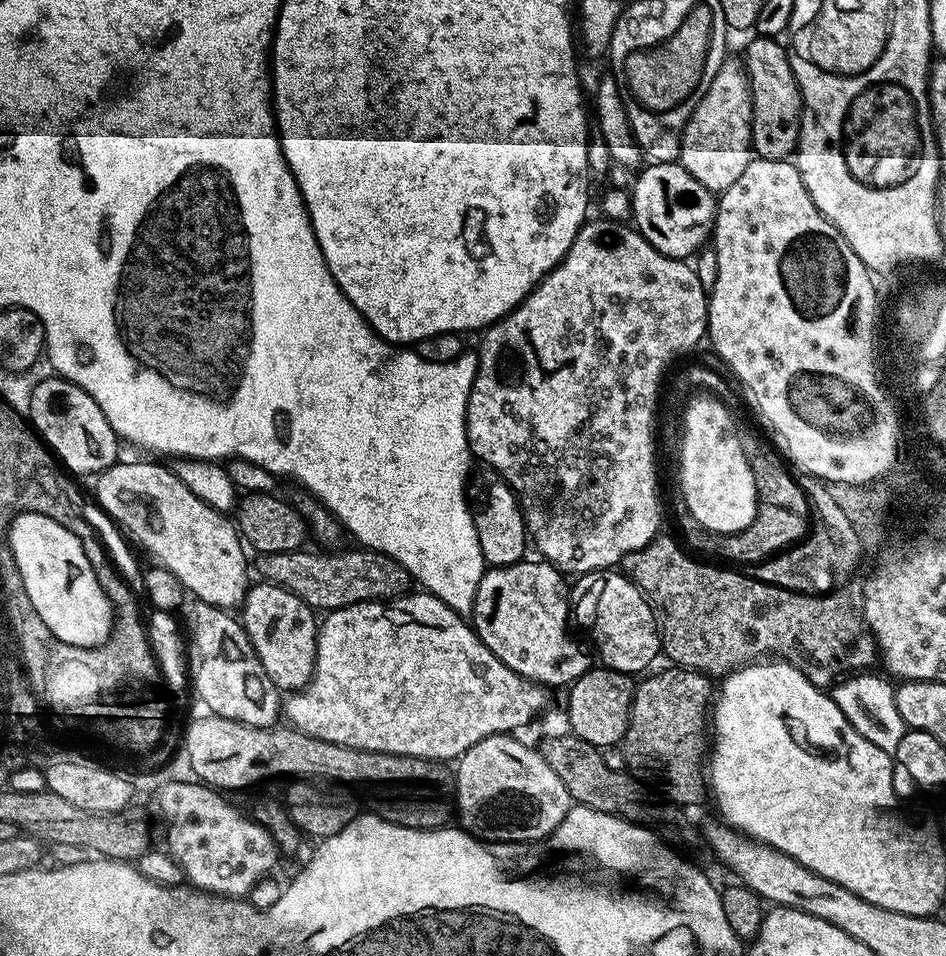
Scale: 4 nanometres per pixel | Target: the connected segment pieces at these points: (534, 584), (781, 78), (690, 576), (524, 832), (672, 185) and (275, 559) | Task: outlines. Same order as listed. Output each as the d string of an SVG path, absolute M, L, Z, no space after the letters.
M525 558L521 562L514 565L502 565L500 567L489 567L483 578L478 582L478 590L476 591L476 597L474 598L474 606L470 613L470 623L473 628L476 629L477 636L480 637L480 641L496 655L501 662L506 666L510 666L510 670L514 670L518 675L525 676L528 680L534 681L535 684L541 686L549 686L548 684L564 684L563 686L570 686L575 682L583 672L588 671L590 667L590 661L588 656L575 644L574 641L568 637L568 616L570 620L570 596L566 591L566 584L564 588L565 577L562 575L559 568L555 568L554 565L545 562L543 559Z
M756 36L742 55L744 73L752 91L752 150L761 160L787 160L800 143L800 114L804 110L804 101L800 98L800 87L788 60L789 49L780 43L779 39L771 36Z
M665 534L657 535L655 540L652 540L646 546L642 546L642 550L634 550L630 554L626 554L622 561L622 571L637 588L643 592L644 597L652 605L653 612L656 613L656 626L660 630L660 646L663 655L669 656L671 663L676 666L683 666L692 669L693 672L703 672L712 678L723 678L729 672L736 671L737 668L744 667L745 664L750 664L759 661L761 658L779 658L781 661L794 665L798 671L806 677L810 683L817 686L832 686L841 678L847 677L849 674L863 673L865 670L871 669L871 664L874 665L878 660L878 649L876 647L876 639L872 637L872 631L865 624L863 615L859 611L856 612L848 604L840 604L836 594L821 594L808 595L806 593L792 592L790 589L779 588L778 585L767 584L765 580L757 578L755 575L743 576L743 571L733 570L728 566L720 566L724 568L715 568L712 564L703 564L695 555L687 556L680 549L681 541L671 540Z
M497 734L482 738L460 757L456 768L456 808L460 811L459 827L469 836L485 842L540 842L548 837L573 807L572 795L562 786L562 778L550 770L539 751L523 744L512 734Z
M652 162L647 166L639 169L630 188L632 216L636 219L634 227L662 254L692 258L703 244L707 245L712 239L712 227L716 225L717 197L678 162Z
M353 549L348 553L330 555L309 550L261 555L258 566L267 581L283 585L318 612L329 612L347 605L394 600L413 587L412 577L397 560L372 549Z

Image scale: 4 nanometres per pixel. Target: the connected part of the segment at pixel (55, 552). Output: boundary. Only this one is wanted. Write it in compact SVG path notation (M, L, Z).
M21 511L13 515L6 539L6 547L16 559L17 570L25 583L26 594L30 602L34 602L34 610L38 610L38 618L42 618L49 633L57 641L82 648L97 648L107 642L113 629L114 607L103 592L103 584L98 582L96 571L91 568L80 539L47 511Z

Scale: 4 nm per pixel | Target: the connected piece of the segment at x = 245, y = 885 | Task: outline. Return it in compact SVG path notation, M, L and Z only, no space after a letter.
M172 780L152 796L152 812L164 823L164 832L168 835L166 851L182 866L184 879L191 887L214 896L247 897L256 883L269 879L274 873L278 857L274 838L251 815L243 816L224 797L227 795L206 784L188 780Z

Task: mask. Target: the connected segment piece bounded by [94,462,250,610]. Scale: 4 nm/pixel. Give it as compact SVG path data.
M124 463L111 464L105 472L95 477L95 503L105 510L132 540L136 539L156 559L153 561L159 567L176 575L185 593L207 604L213 604L215 608L232 610L235 609L235 604L236 607L243 605L244 596L250 587L249 553L237 525L225 513L206 506L202 498L194 498L194 494L190 494L190 490L186 490L184 483L173 474L171 467L164 465L163 468L160 464Z

